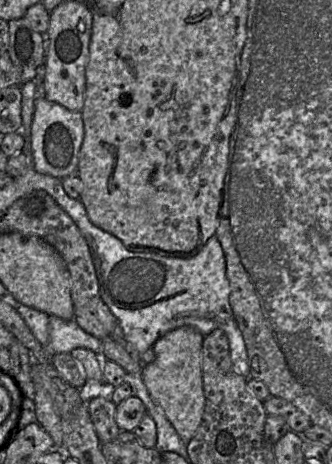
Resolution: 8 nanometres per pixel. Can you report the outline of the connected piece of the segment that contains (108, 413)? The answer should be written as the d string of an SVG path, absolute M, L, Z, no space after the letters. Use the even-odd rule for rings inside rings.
M103 396L93 398L88 403L88 411L101 443L117 438L121 429L115 420L116 404L113 401Z

